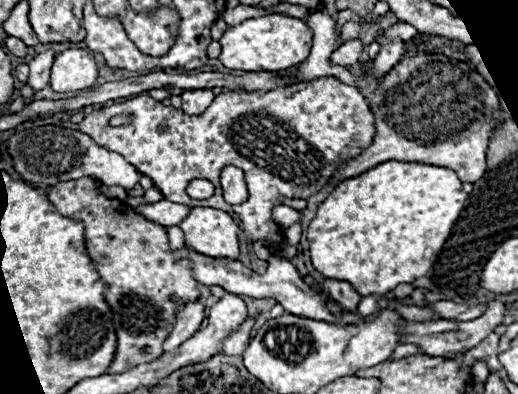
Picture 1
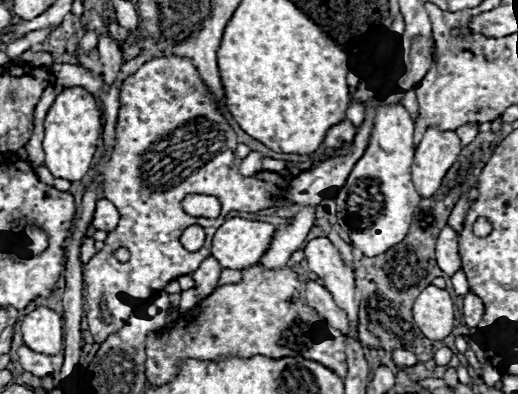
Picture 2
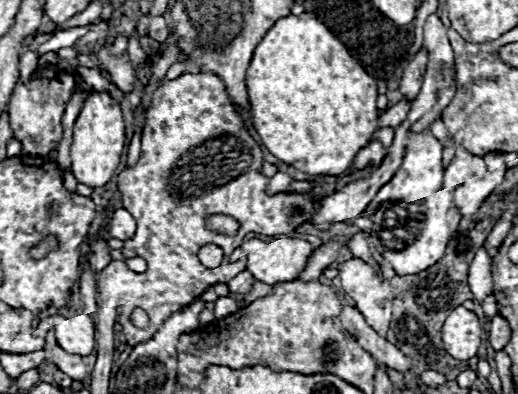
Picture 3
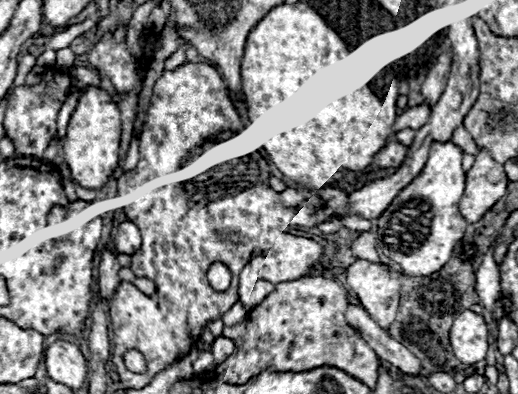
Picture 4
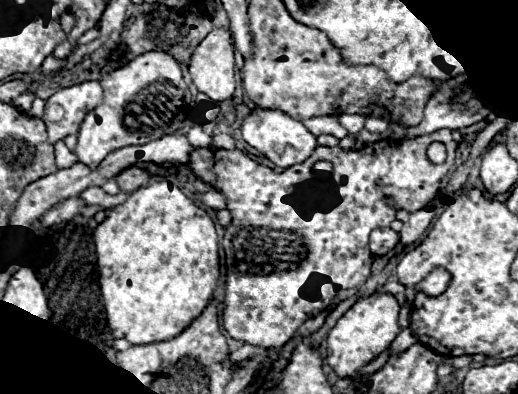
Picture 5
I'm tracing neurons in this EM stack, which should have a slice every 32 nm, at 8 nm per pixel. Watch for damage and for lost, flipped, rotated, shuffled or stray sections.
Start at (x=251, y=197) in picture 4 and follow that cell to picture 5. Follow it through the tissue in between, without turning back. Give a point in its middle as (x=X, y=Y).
(x=294, y=240)

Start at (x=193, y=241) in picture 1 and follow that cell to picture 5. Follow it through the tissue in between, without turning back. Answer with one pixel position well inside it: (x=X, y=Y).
(x=286, y=141)

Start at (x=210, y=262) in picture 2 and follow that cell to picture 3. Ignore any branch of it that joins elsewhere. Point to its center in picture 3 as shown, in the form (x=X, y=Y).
(x=244, y=281)

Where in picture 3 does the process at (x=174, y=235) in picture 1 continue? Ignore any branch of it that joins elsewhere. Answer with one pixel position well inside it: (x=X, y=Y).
(x=260, y=289)

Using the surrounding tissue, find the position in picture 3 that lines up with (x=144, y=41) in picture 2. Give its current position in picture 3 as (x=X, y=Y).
(x=174, y=57)

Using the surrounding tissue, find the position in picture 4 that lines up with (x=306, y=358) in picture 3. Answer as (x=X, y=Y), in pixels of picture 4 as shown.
(x=308, y=355)

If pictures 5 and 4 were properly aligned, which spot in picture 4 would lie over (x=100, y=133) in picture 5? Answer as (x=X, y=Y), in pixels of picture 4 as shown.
(x=444, y=179)

